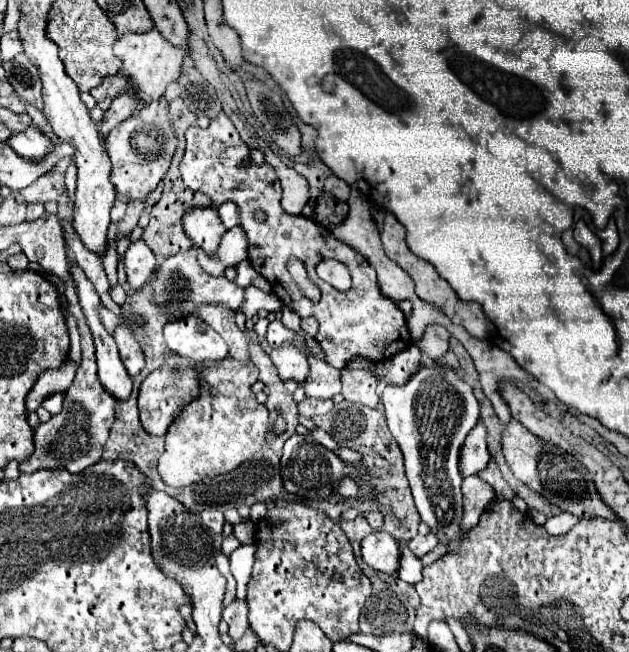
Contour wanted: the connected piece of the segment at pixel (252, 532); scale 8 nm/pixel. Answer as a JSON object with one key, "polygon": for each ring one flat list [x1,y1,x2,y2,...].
{"polygon":[[238,524,234,526,234,536,240,544,252,544,256,540,256,526,254,524]]}

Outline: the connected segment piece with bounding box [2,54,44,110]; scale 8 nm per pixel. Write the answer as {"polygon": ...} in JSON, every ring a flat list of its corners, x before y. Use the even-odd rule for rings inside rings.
{"polygon":[[18,54,16,58,12,58,10,62,2,64,8,72,8,82,14,86,14,92,24,98,28,104,36,106,38,110,42,110,44,100,42,100,42,84,40,84,40,76,36,66,32,66,32,62,28,62,26,54]]}

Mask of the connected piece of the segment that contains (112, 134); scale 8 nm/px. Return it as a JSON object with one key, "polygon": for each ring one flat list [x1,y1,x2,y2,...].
{"polygon":[[158,98,156,102,148,102,142,110,126,118,120,126,108,132,108,138,102,138,102,144,112,160,112,184,118,190,122,200,140,200,146,198,156,184,168,172,170,160,176,152,178,138,172,132,168,120,168,102,166,98]]}

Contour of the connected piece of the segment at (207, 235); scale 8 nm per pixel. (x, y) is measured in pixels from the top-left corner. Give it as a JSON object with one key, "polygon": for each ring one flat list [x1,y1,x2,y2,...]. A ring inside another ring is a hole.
{"polygon":[[214,206,188,210,188,214,184,214,182,226,184,226,184,234,188,234,190,242,196,248,204,250,206,254,216,254,216,246,220,244,220,238,226,232]]}

